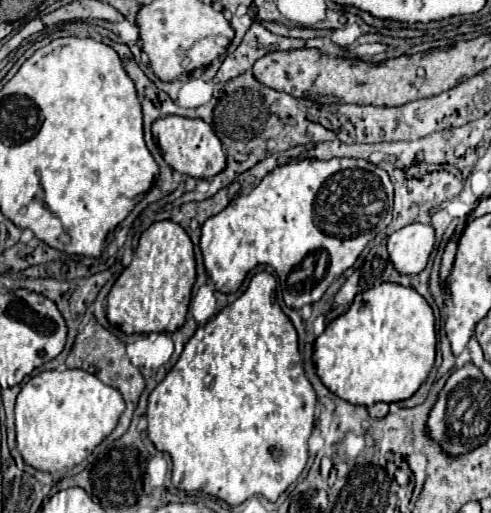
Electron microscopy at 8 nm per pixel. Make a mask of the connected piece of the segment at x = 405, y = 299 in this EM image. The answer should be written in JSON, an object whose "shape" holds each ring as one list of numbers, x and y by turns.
{"shape":[[380,283,368,291,362,291,354,297,350,309,336,317,320,337,314,341,314,367,320,381,340,399,370,407,374,403,396,403,412,397,416,389,428,377,434,365,436,351,436,331,434,331,434,313,426,299,412,287,398,283]]}

